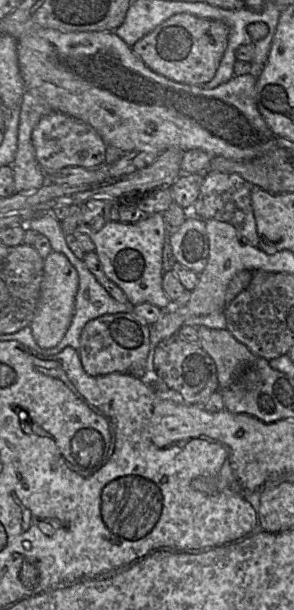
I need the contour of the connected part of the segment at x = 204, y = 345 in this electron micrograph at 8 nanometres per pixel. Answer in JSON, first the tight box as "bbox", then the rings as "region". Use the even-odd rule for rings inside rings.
{"bbox":[196,328,257,390],"region":[[[196,328],[199,345],[215,363],[218,390],[229,387],[256,360],[257,357],[228,329]]]}

